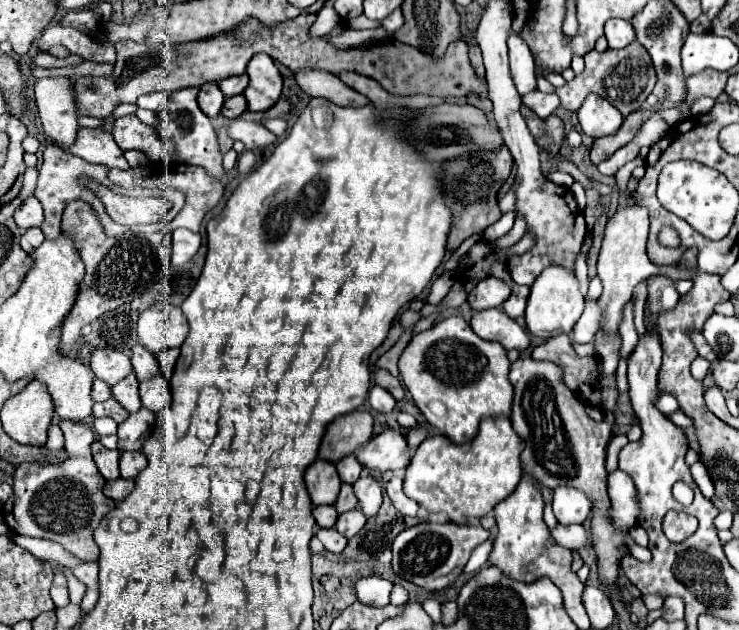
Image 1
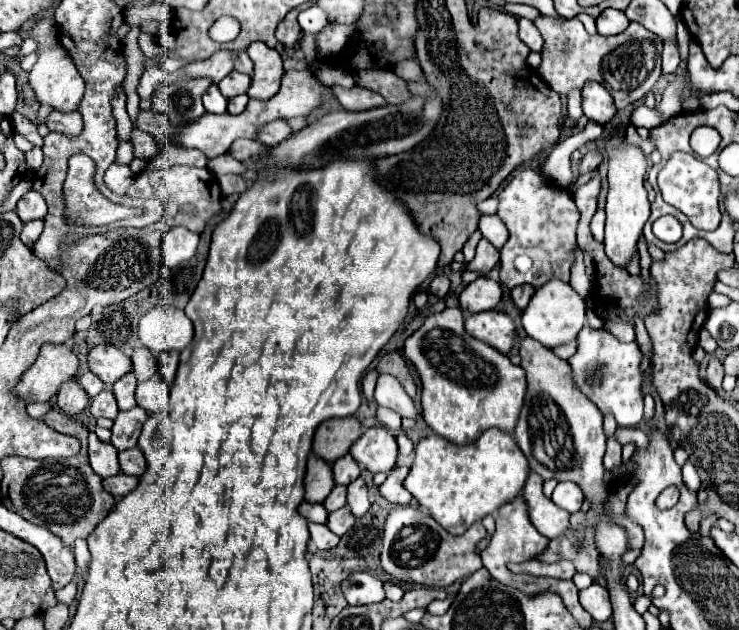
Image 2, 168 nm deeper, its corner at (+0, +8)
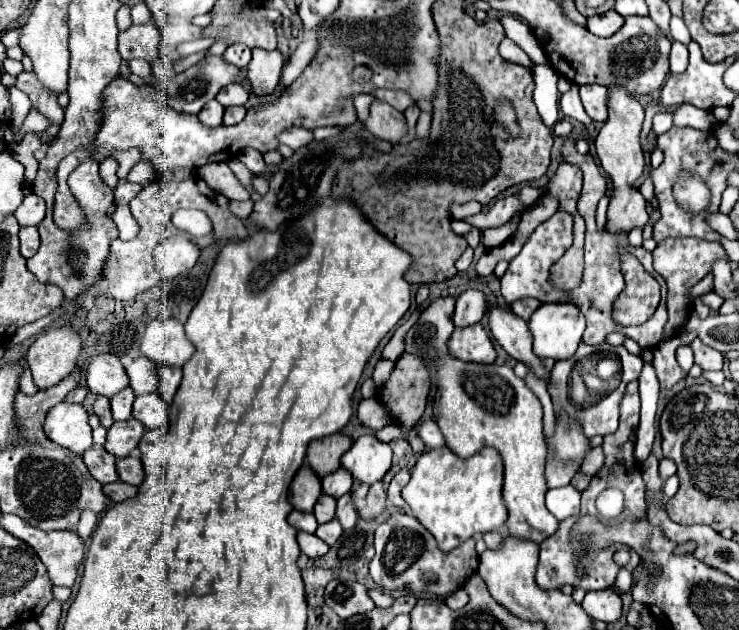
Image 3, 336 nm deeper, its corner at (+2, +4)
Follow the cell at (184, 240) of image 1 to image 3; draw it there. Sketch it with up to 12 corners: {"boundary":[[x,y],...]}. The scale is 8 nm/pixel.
{"boundary":[[184,234],[164,238],[154,264],[164,278],[190,270],[200,256]]}

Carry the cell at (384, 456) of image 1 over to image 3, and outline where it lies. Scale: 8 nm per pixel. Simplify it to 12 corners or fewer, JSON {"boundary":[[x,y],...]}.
{"boundary":[[360,436],[342,456],[342,468],[366,484],[382,480],[392,448]]}

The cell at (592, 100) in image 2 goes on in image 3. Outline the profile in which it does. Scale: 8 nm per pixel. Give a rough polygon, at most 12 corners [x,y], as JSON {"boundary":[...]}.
{"boundary":[[580,86],[586,114],[604,122],[608,118],[606,88]]}

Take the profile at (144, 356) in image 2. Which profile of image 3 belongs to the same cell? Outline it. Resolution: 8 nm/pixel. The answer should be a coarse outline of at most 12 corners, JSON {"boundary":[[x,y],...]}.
{"boundary":[[144,356],[128,368],[130,388],[136,394],[158,386],[156,364]]}

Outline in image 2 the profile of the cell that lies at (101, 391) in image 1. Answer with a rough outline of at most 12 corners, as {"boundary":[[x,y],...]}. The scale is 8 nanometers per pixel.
{"boundary":[[92,372],[78,376],[78,384],[90,398],[104,390]]}

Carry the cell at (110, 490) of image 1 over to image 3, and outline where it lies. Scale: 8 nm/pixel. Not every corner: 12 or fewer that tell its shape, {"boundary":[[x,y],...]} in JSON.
{"boundary":[[126,482],[104,484],[102,492],[112,502],[136,496],[138,488]]}

